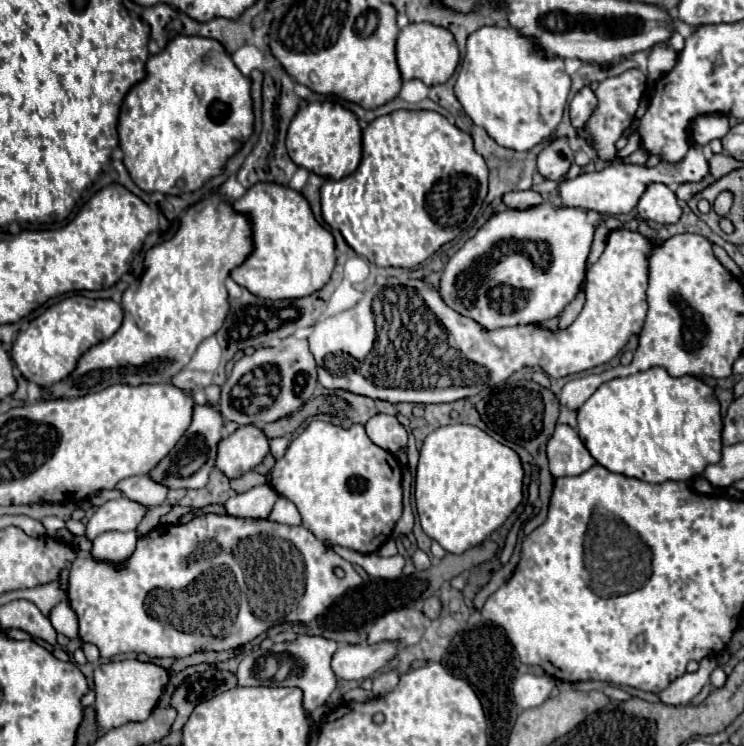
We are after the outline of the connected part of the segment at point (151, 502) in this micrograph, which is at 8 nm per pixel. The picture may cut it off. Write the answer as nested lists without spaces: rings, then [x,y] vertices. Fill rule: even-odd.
[[[136,475],[136,477],[128,477],[124,481],[120,481],[116,485],[116,489],[122,493],[122,497],[136,501],[144,507],[154,507],[154,505],[162,505],[168,493],[168,487],[152,481],[148,475]]]

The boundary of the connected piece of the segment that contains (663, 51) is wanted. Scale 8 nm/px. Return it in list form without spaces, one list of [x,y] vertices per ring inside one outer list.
[[[658,43],[656,47],[652,47],[650,59],[648,59],[648,79],[658,81],[676,65],[676,59],[678,59],[678,53],[670,45]]]

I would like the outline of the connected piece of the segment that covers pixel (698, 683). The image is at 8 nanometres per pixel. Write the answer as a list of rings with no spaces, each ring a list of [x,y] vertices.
[[[706,657],[702,663],[700,663],[700,669],[696,673],[686,673],[678,679],[674,679],[664,691],[658,693],[660,701],[666,703],[666,705],[688,705],[700,691],[702,687],[706,685],[708,677],[710,677],[710,671],[716,667],[716,659],[714,657]]]

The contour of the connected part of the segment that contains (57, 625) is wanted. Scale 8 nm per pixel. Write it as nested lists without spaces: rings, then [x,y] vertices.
[[[60,601],[52,613],[50,613],[50,621],[54,625],[54,629],[62,635],[66,635],[68,639],[76,639],[78,637],[78,619],[76,613],[72,611],[72,607],[68,605],[68,601]]]

